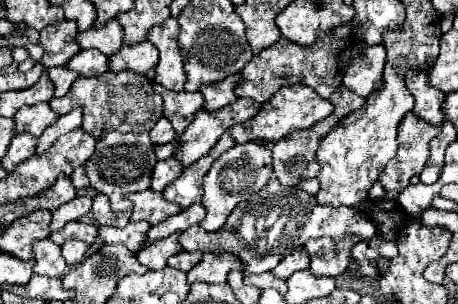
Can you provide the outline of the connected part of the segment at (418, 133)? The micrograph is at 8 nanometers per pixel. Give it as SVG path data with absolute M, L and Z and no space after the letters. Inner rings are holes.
M409 112L401 120L399 132L397 132L399 152L393 160L389 160L389 164L385 166L379 178L381 186L387 192L405 190L409 186L409 178L417 176L423 170L429 158L429 142L437 134L441 134L441 128L429 126L413 112Z

